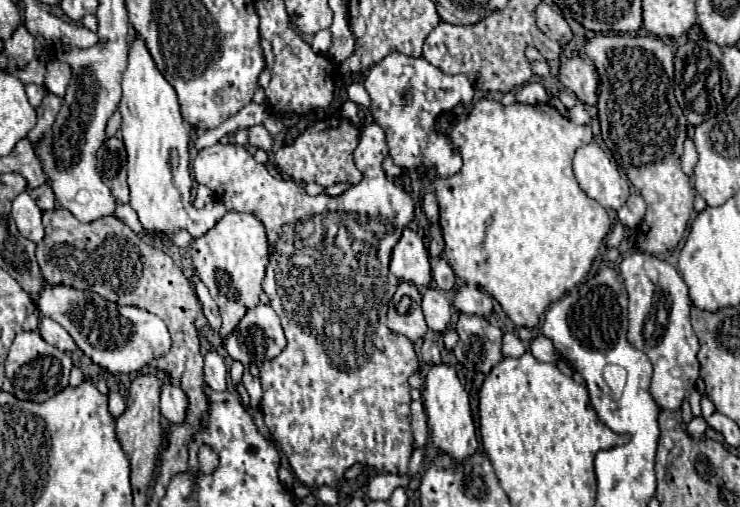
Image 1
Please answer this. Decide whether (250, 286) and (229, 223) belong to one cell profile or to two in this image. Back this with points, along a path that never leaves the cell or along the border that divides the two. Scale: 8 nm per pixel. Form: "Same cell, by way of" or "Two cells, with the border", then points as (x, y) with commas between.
Same cell, by way of (241, 247)

